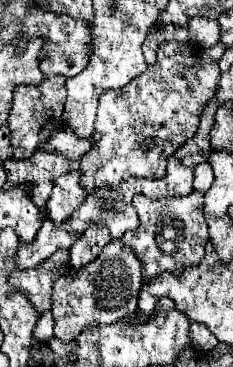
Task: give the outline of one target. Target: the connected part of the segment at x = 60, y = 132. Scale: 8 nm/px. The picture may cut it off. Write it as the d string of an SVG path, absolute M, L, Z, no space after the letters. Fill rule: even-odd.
M61 127L61 129L57 129L57 133L53 133L53 137L49 137L49 141L45 141L45 145L37 147L37 151L59 153L59 155L67 157L69 161L79 161L91 147L93 147L91 137L89 139L79 139L73 133L73 129Z

